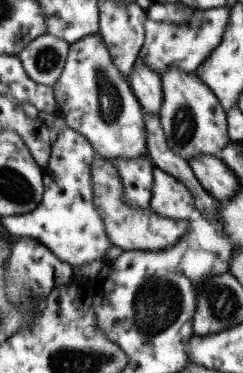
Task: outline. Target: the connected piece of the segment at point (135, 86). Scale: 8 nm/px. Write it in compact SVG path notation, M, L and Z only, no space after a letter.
M137 56L133 68L127 74L131 92L135 95L142 112L157 114L162 101L160 76Z

